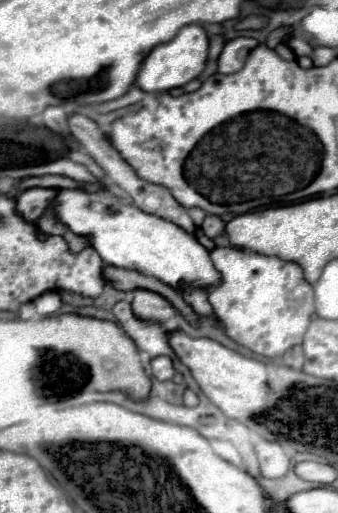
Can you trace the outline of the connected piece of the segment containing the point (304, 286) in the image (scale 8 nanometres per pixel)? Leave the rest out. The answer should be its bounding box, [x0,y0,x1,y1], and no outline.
[208,247,314,359]

